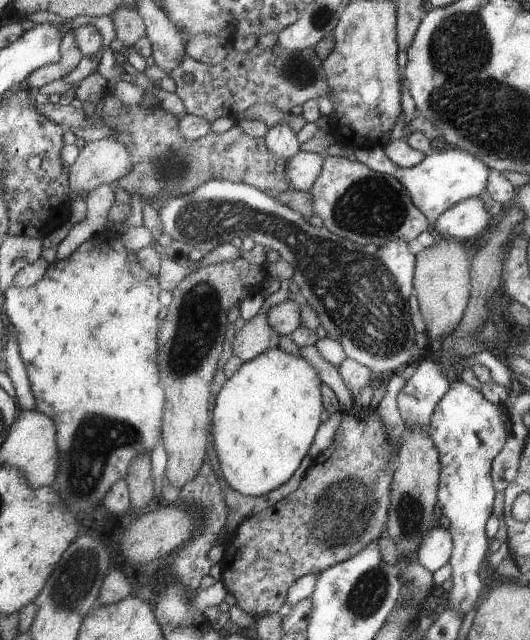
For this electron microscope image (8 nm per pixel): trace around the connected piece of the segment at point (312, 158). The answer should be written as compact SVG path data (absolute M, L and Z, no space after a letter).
M314 152L296 153L284 167L284 181L296 191L309 191L320 174L323 157Z

